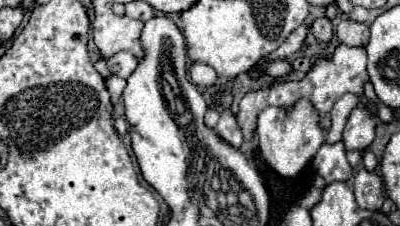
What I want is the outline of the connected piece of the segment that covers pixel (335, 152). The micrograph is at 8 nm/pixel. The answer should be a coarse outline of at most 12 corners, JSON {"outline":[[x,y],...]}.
{"outline":[[342,141],[323,144],[313,168],[325,184],[353,174]]}

